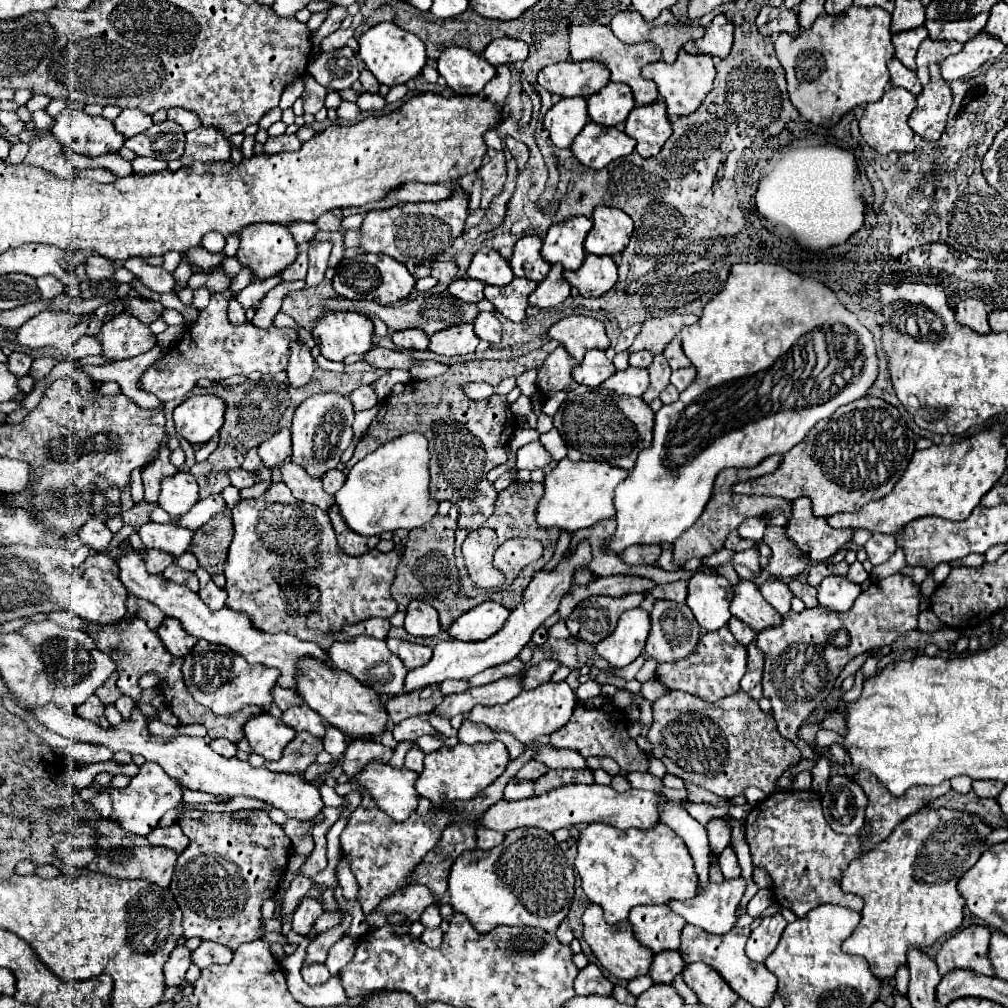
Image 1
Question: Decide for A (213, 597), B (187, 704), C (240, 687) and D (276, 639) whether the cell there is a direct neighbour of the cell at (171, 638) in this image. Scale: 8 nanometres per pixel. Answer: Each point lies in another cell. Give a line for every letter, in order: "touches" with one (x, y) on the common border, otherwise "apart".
A: apart
B: touches (165, 647)
C: touches (191, 649)
D: touches (182, 626)

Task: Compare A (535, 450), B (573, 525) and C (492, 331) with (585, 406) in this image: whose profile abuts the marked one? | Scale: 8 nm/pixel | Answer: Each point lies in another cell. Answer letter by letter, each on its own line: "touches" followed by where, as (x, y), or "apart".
A: apart
B: touches (599, 462)
C: apart

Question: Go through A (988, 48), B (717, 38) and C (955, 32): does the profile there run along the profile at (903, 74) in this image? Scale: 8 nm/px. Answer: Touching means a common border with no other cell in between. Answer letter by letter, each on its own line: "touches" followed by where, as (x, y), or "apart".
A: apart
B: apart
C: apart

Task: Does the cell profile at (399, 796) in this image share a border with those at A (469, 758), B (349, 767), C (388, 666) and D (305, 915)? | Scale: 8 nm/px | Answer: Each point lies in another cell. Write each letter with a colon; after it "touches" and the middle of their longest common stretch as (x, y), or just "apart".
A: touches (415, 787)
B: touches (367, 763)
C: apart
D: apart

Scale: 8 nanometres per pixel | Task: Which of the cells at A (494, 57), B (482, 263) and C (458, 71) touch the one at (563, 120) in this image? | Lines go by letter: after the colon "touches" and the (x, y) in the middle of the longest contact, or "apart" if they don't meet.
A: apart
B: apart
C: apart

